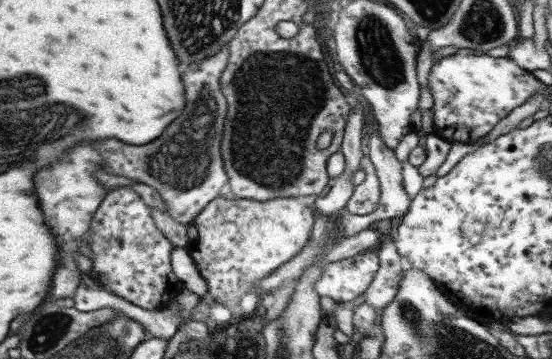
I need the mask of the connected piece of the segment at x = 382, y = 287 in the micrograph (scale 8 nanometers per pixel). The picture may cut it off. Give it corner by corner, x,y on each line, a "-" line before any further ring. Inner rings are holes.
386,237
374,251
378,255
378,270
359,300
371,304
377,311
394,300
405,271
401,266
402,256
392,238

